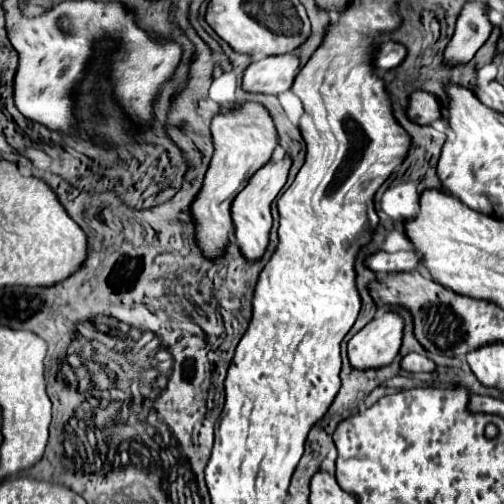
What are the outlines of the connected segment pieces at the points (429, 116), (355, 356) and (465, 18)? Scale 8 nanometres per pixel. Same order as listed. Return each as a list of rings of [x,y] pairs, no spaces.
[[[416,91],[410,95],[410,103],[408,103],[408,115],[414,123],[420,125],[428,125],[436,119],[440,119],[442,115],[442,107],[436,95],[426,93],[426,91]]]
[[[386,309],[348,341],[348,357],[356,369],[376,369],[394,361],[402,347],[404,319]]]
[[[468,1],[456,21],[456,31],[442,53],[442,63],[448,67],[464,65],[472,61],[474,53],[492,33],[490,7],[484,3]]]

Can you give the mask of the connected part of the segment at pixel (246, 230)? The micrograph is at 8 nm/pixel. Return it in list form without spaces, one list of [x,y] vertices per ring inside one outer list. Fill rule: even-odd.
[[[284,155],[280,161],[266,163],[264,167],[260,167],[260,171],[256,171],[250,177],[248,185],[236,195],[236,199],[232,203],[232,219],[236,223],[236,239],[238,239],[238,245],[242,249],[242,255],[248,261],[260,259],[266,251],[268,233],[272,229],[272,201],[278,197],[278,193],[286,185],[290,167],[292,167],[292,159],[288,155]]]

